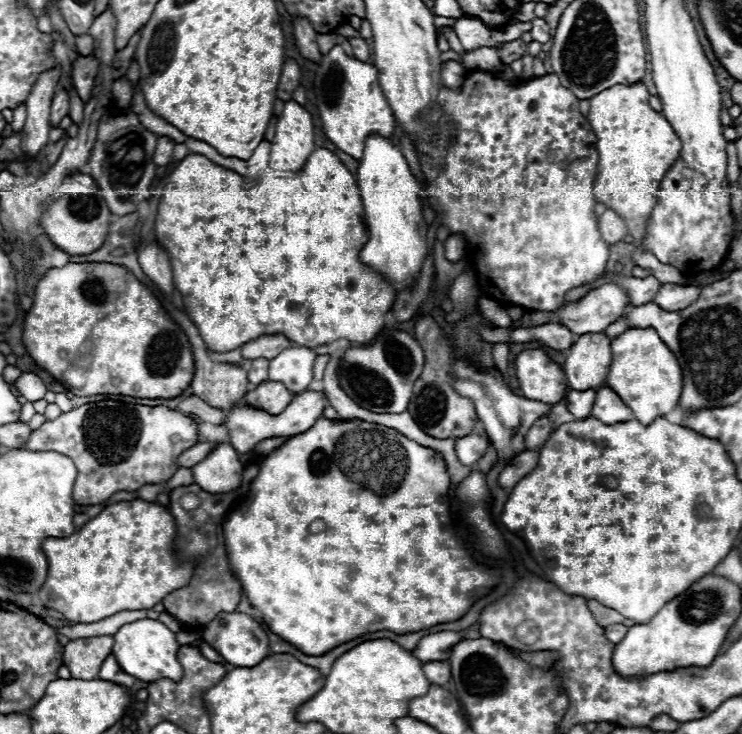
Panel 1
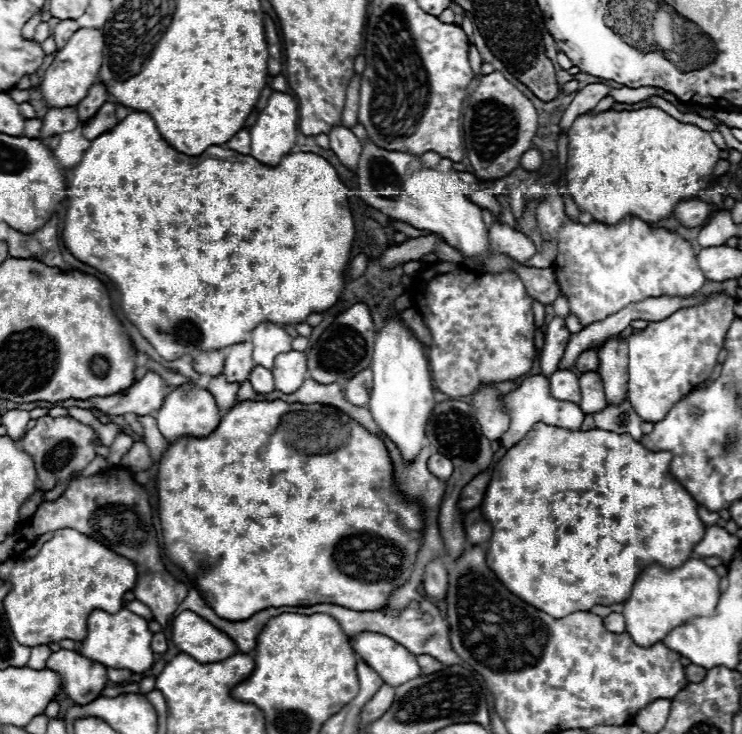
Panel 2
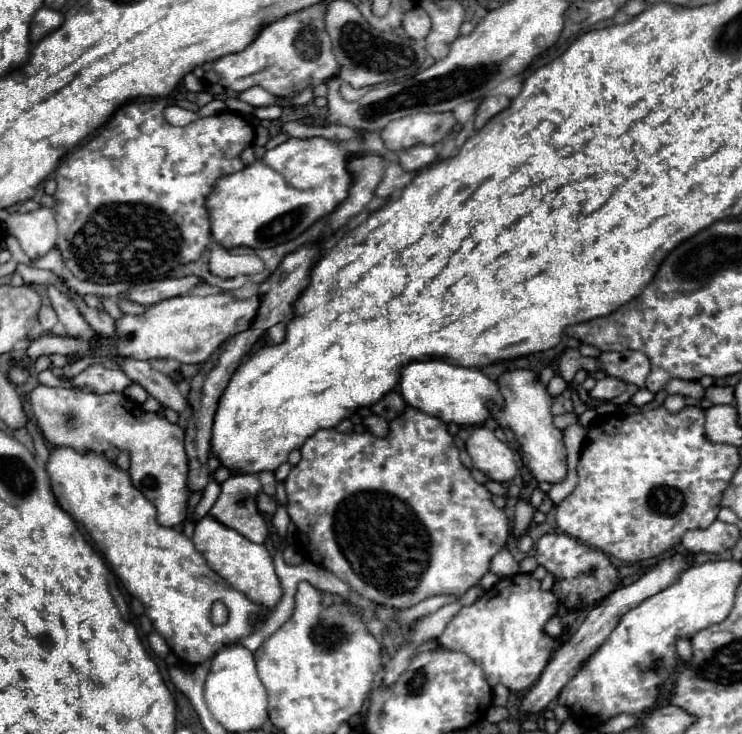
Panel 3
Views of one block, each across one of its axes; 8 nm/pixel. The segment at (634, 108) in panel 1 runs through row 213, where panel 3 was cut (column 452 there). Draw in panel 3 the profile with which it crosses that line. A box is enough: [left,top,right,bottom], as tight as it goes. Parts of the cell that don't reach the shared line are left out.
[436,574,562,692]

